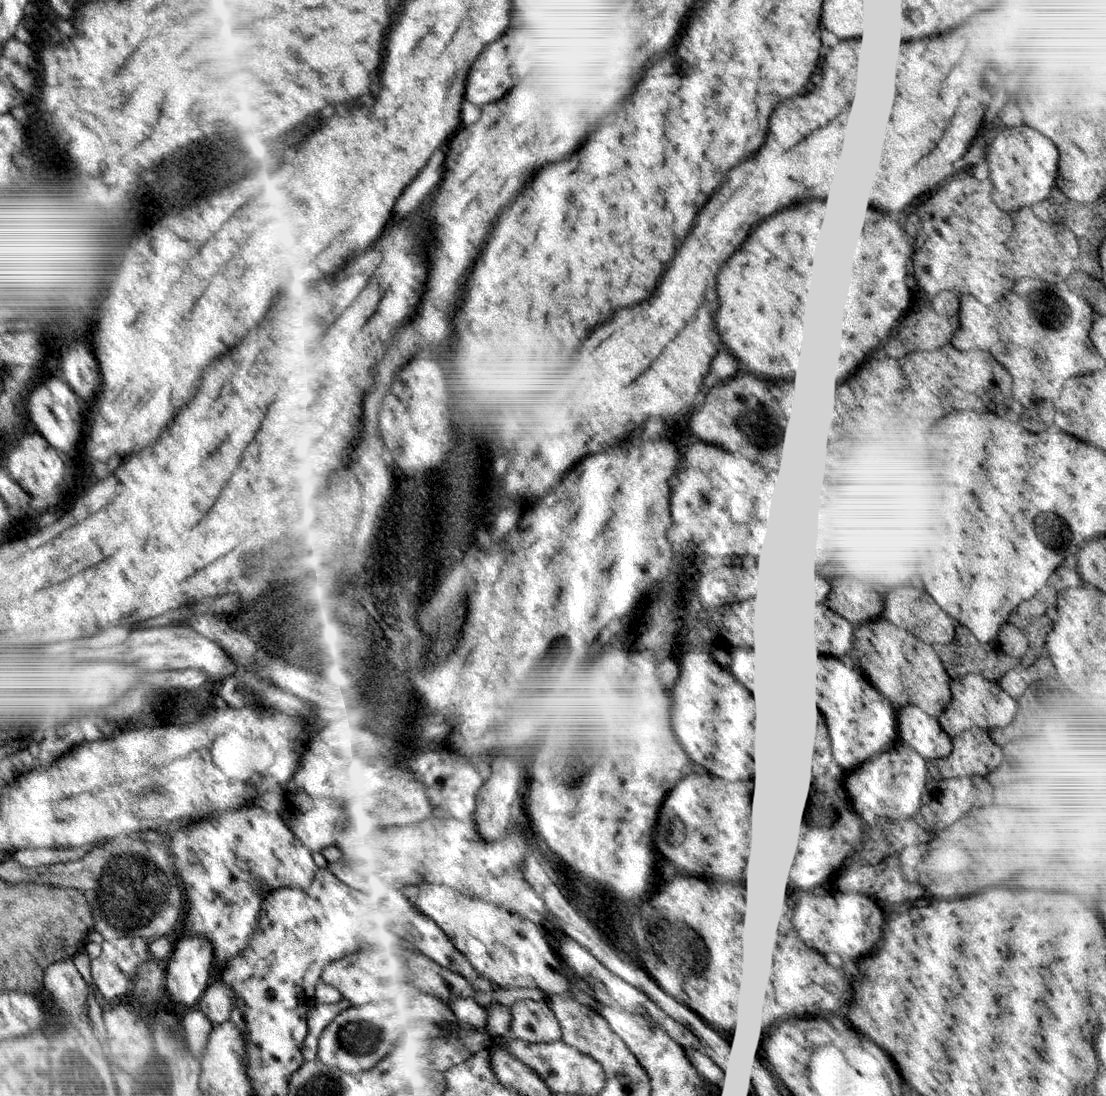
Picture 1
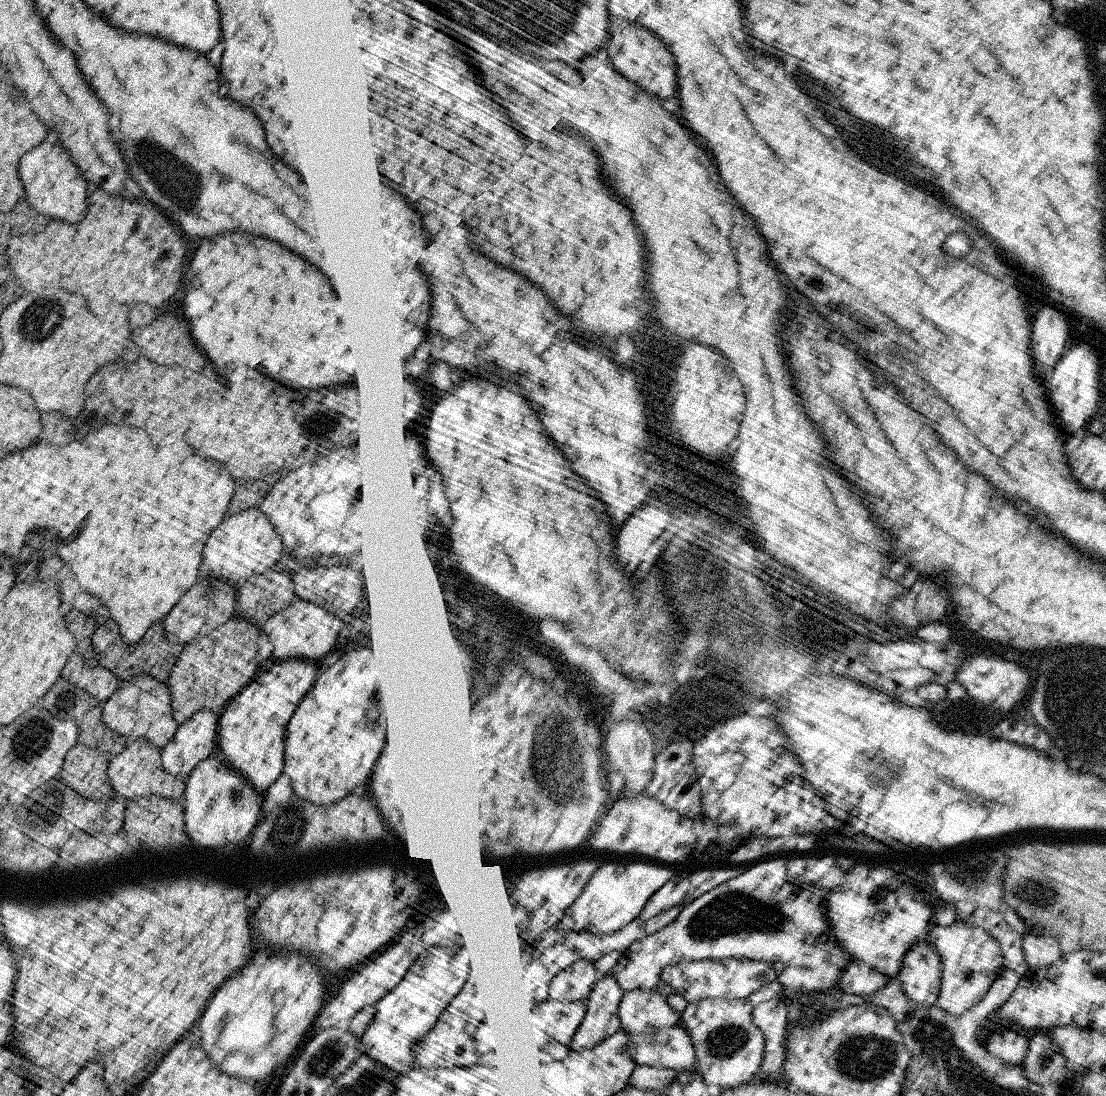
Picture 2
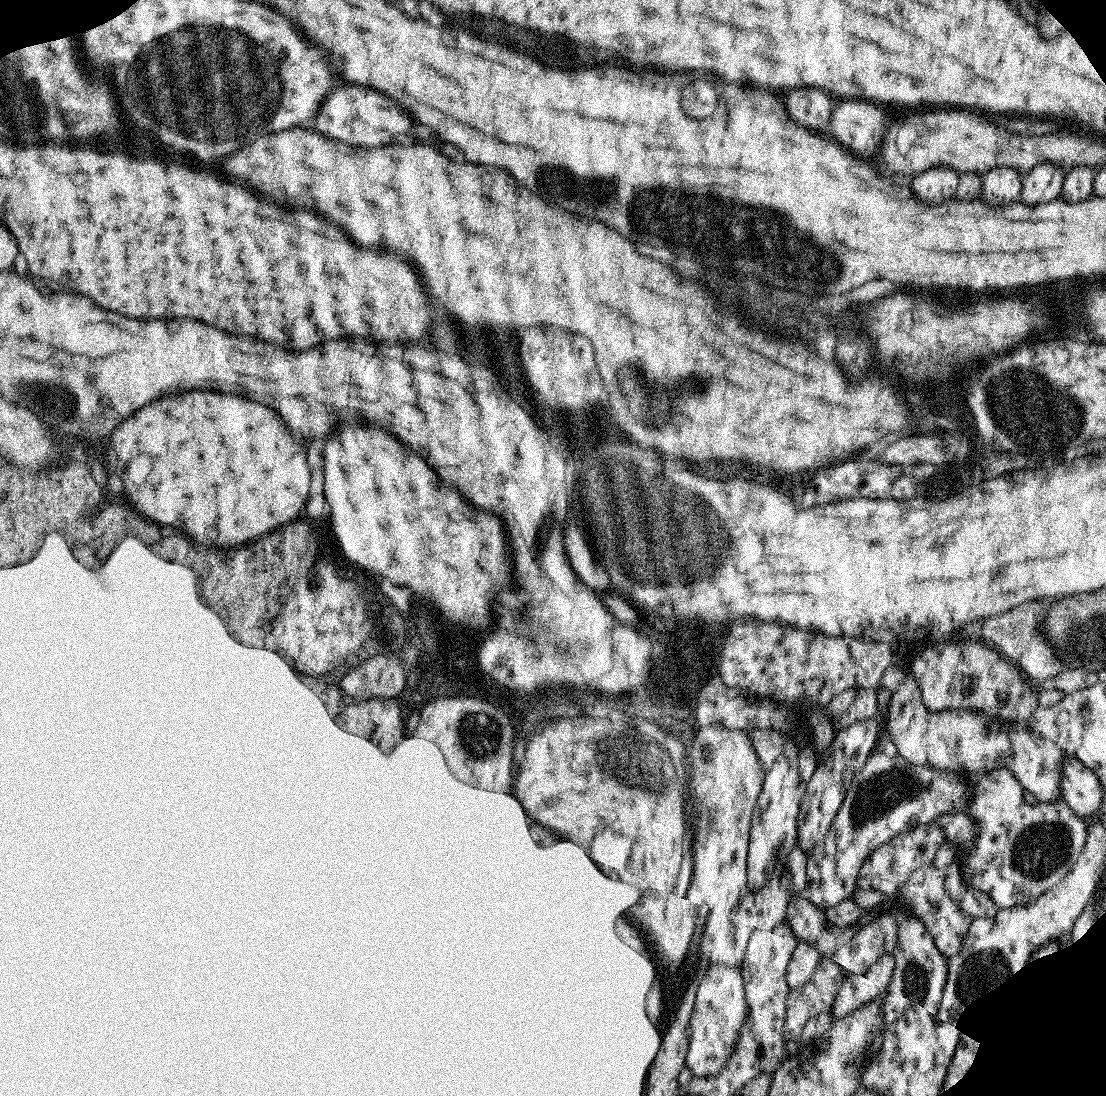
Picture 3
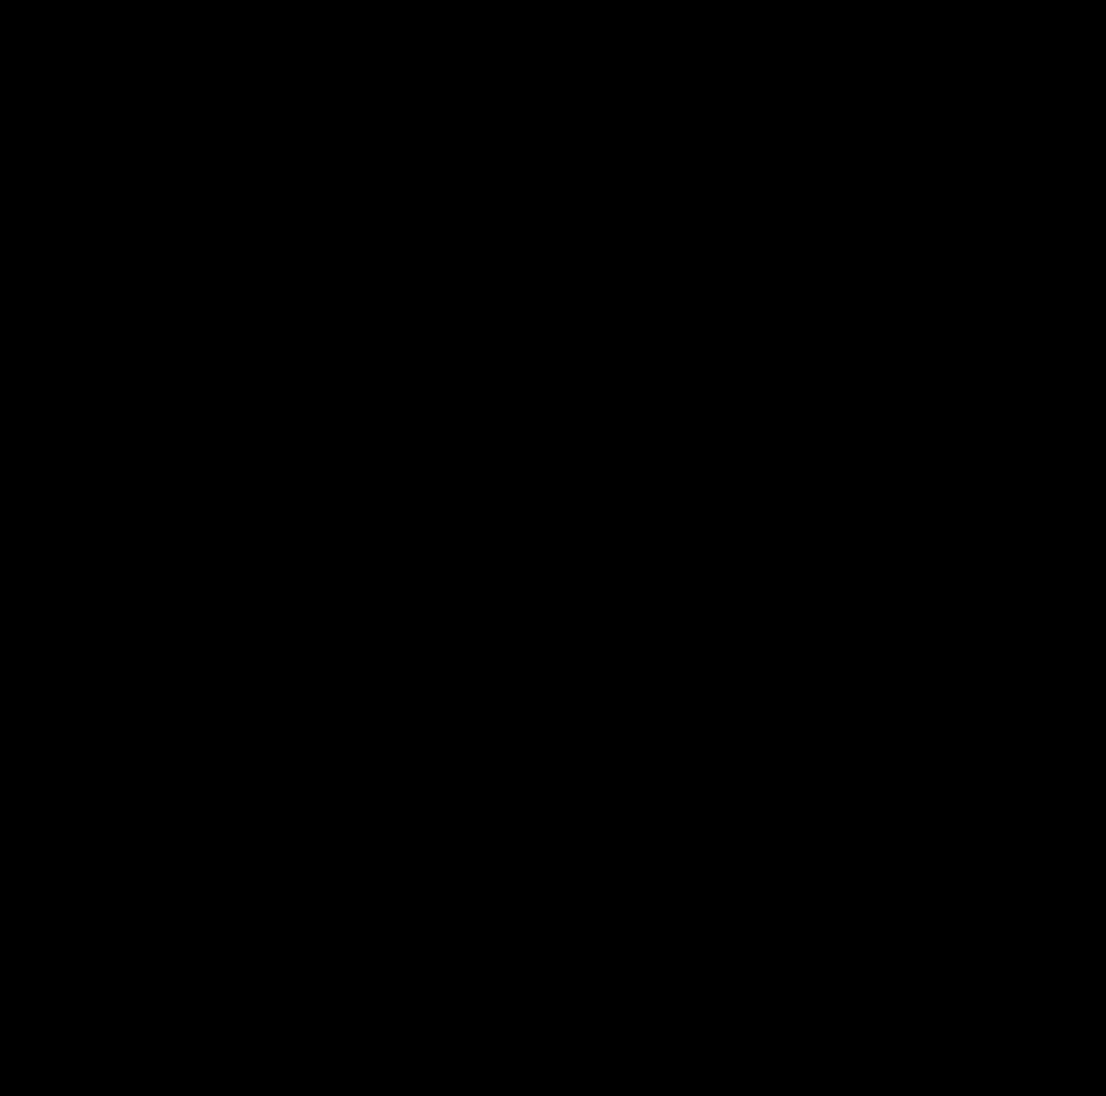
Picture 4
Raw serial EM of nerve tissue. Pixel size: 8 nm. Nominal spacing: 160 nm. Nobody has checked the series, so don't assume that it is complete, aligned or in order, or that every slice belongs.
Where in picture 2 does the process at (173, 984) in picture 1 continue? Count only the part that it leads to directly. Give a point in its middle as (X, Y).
(921, 974)

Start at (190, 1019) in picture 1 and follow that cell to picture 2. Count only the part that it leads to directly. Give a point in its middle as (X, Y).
(967, 1073)

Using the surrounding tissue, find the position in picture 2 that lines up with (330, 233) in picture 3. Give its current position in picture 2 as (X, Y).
(574, 161)

